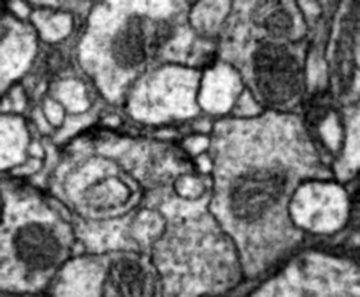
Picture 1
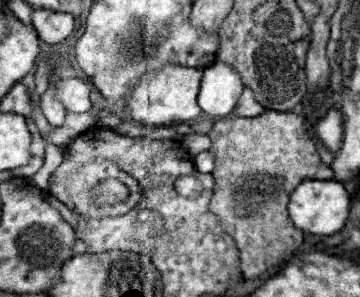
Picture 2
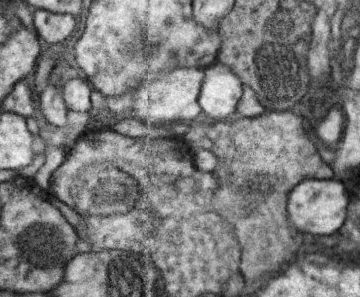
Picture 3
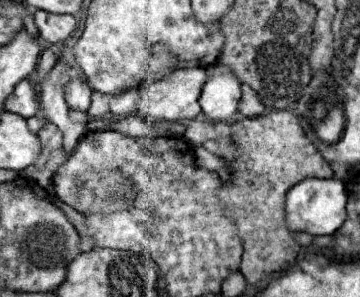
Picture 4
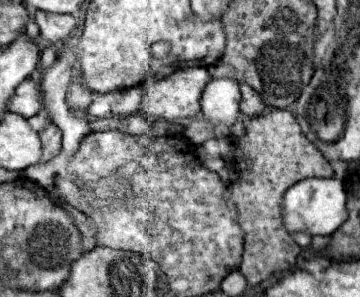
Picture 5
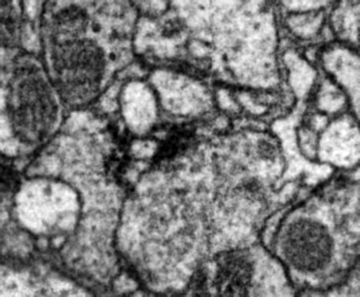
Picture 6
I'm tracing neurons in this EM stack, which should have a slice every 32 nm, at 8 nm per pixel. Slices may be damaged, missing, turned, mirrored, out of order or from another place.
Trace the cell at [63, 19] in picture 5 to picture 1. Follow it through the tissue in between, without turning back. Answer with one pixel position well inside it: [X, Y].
[53, 27]

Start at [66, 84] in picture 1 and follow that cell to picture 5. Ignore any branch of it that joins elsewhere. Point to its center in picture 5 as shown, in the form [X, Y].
[83, 98]

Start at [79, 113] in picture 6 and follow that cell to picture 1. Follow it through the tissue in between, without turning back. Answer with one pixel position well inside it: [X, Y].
[258, 163]

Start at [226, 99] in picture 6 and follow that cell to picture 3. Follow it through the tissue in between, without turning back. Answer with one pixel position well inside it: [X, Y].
[117, 105]

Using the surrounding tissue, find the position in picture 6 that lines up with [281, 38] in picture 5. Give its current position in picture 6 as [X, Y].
[78, 38]

